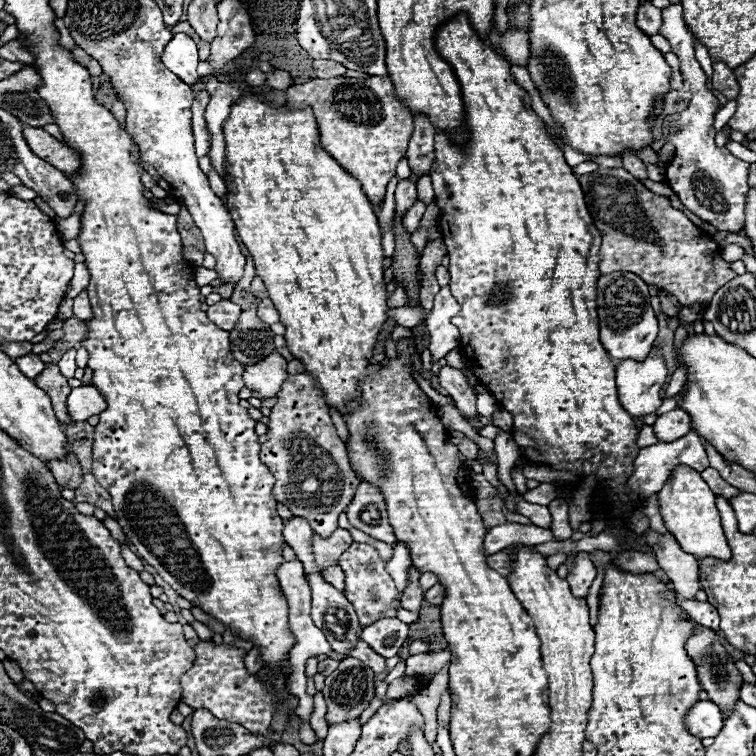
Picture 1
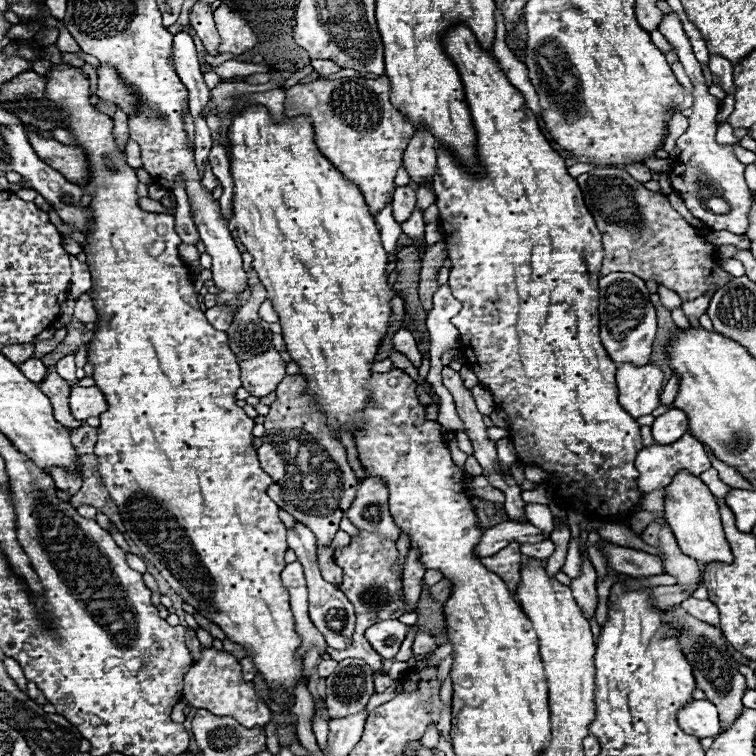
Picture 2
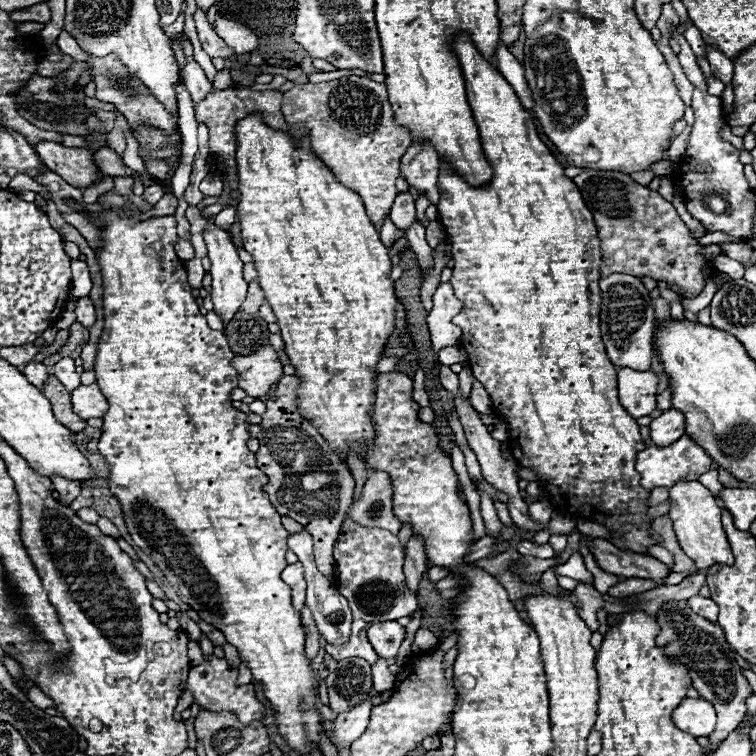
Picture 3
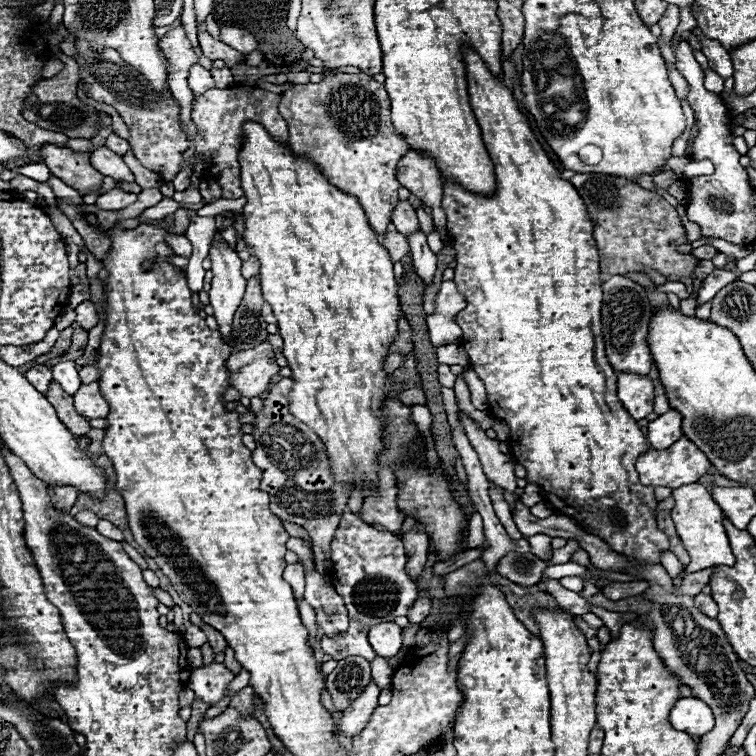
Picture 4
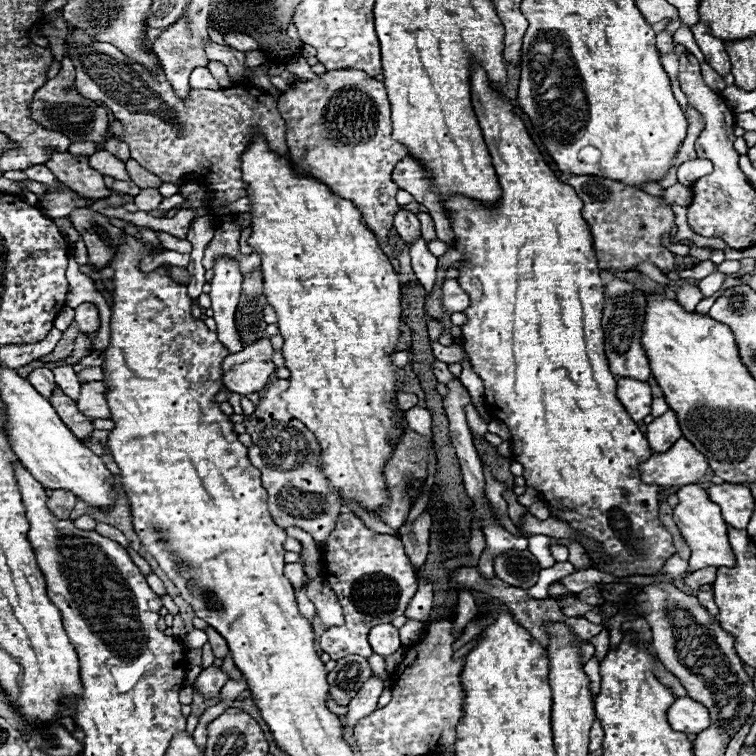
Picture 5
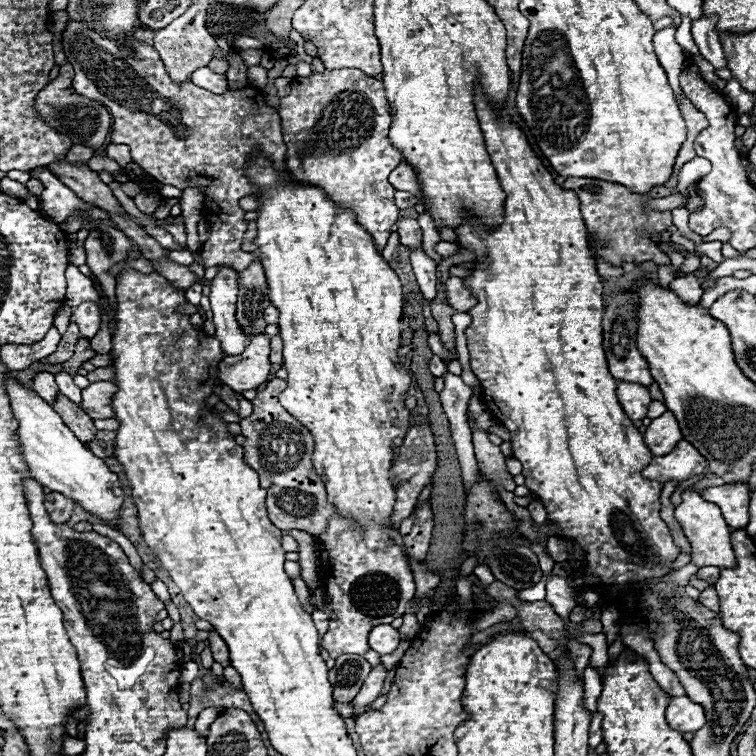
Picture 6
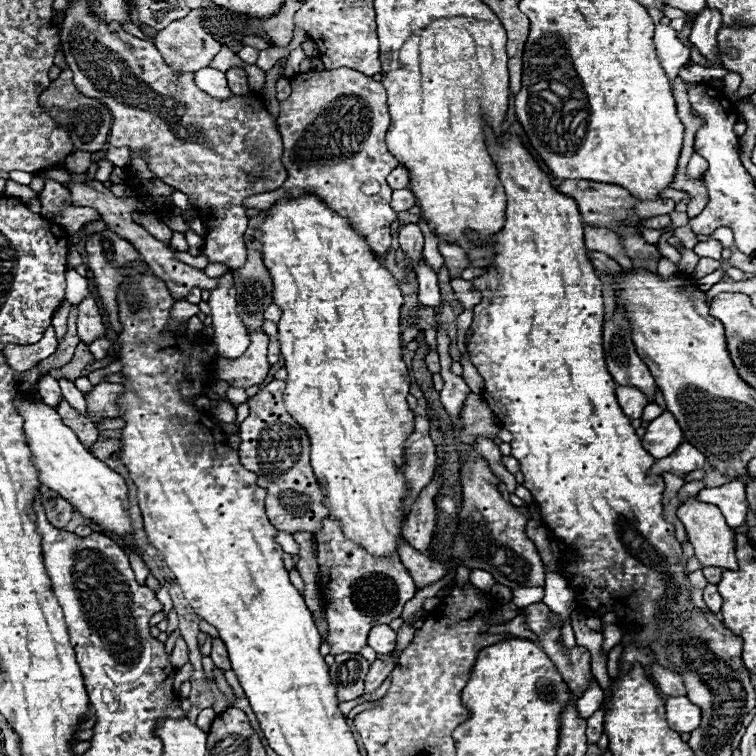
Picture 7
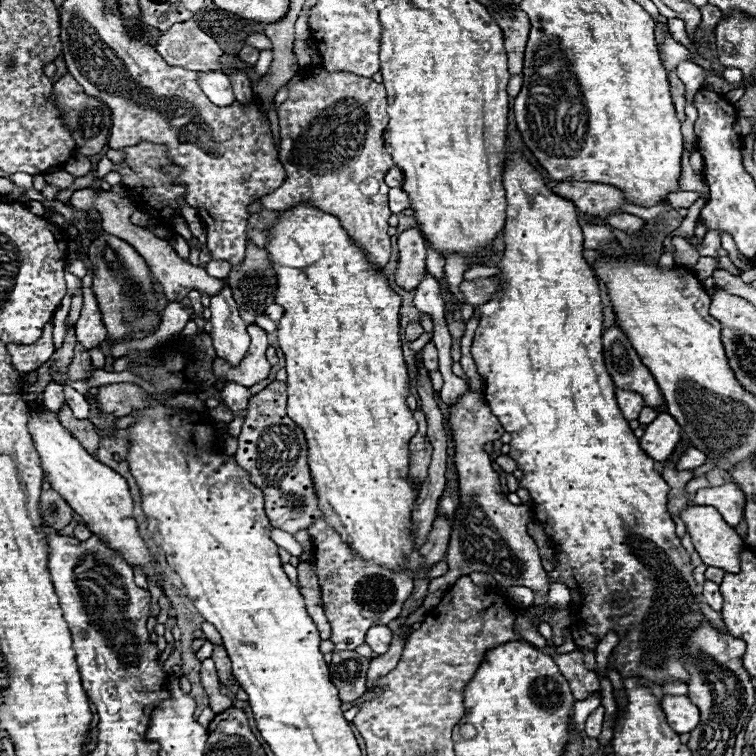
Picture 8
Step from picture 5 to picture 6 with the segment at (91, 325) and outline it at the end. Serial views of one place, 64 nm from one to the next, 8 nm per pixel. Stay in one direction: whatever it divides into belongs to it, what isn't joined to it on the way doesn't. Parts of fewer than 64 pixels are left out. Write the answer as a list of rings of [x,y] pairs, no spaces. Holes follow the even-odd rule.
[[[82,302],[74,314],[74,322],[80,328],[82,338],[94,338],[100,330],[102,324],[102,316],[100,316],[100,308],[94,302]]]

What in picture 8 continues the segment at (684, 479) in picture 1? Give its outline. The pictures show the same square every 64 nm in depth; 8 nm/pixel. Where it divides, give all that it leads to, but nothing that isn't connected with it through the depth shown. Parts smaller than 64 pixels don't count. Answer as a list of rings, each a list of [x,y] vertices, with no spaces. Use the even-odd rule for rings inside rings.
[[[690,504],[684,512],[682,512],[682,520],[692,536],[692,542],[694,542],[694,548],[696,552],[700,554],[702,562],[708,564],[708,566],[716,566],[716,568],[722,568],[730,574],[738,574],[740,572],[740,552],[746,548],[744,540],[736,534],[736,530],[732,526],[728,526],[720,512],[716,508],[710,508],[710,506],[694,506]]]

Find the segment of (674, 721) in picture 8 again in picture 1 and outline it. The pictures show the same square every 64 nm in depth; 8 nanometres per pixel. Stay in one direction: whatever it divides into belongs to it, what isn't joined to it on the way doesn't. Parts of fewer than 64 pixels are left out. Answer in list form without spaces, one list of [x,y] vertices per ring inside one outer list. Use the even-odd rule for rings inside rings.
[[[700,700],[696,702],[688,714],[684,716],[686,728],[690,734],[698,736],[698,738],[714,738],[718,736],[718,732],[722,730],[722,712],[718,710],[718,706],[710,700]]]

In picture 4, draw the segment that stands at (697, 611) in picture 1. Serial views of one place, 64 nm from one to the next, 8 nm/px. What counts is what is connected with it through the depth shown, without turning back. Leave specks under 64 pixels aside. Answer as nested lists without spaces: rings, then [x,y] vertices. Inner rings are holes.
[[[698,594],[698,596],[694,596],[694,604],[696,604],[708,618],[716,618],[718,606],[714,604],[714,600],[712,600],[710,594]]]

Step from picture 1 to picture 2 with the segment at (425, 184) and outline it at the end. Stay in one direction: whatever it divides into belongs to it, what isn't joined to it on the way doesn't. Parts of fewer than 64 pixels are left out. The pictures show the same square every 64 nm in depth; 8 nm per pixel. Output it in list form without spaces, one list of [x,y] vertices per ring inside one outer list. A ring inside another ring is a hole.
[[[418,186],[418,192],[416,192],[416,208],[424,212],[434,202],[436,202],[434,192],[428,186]]]

